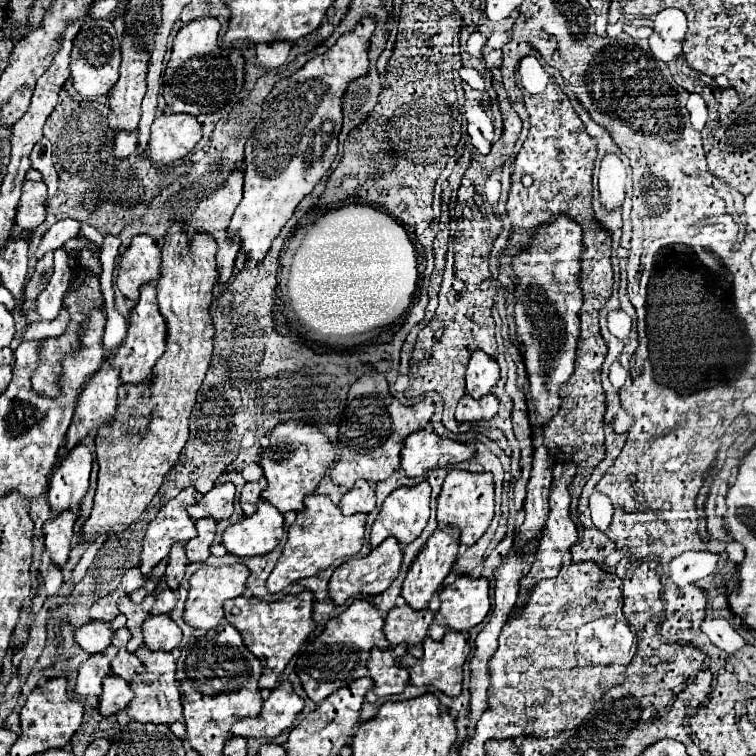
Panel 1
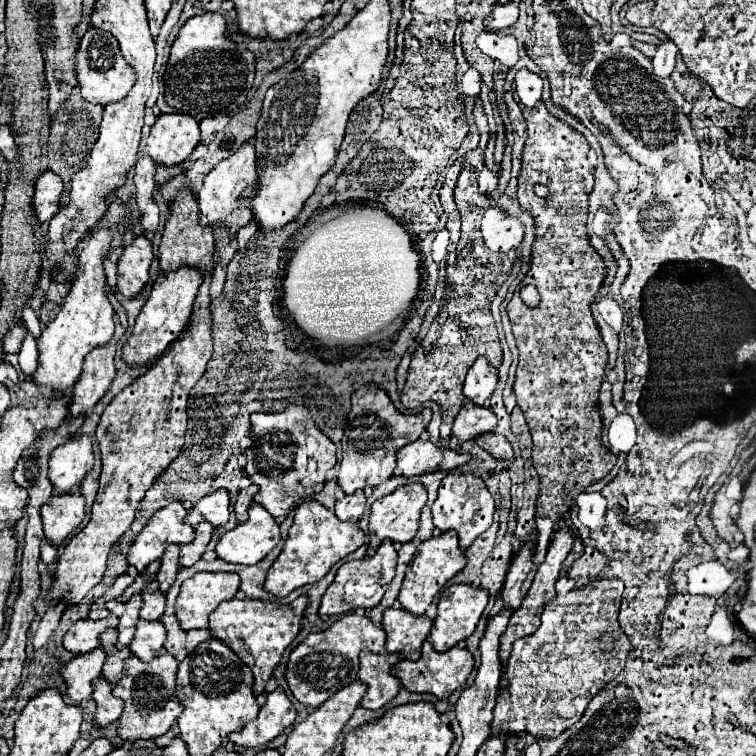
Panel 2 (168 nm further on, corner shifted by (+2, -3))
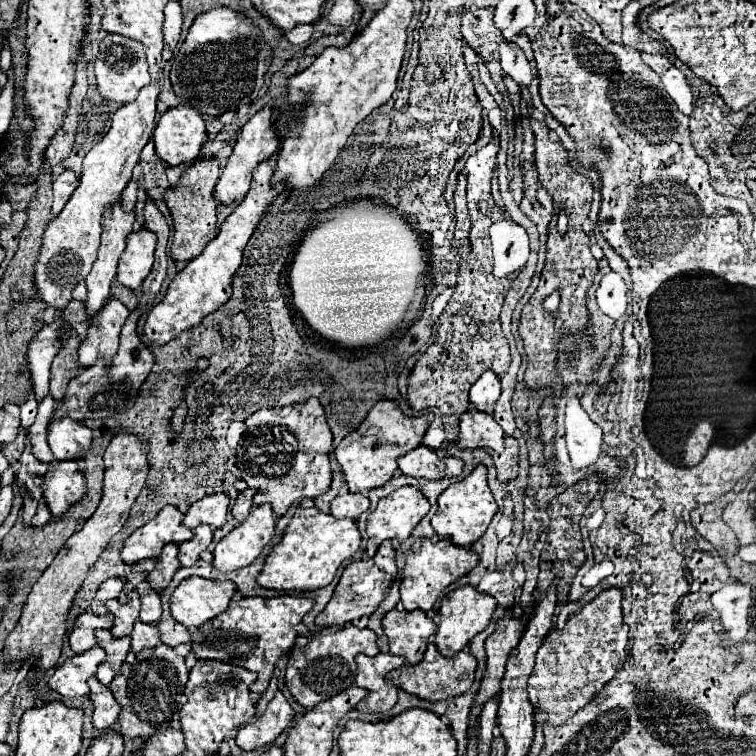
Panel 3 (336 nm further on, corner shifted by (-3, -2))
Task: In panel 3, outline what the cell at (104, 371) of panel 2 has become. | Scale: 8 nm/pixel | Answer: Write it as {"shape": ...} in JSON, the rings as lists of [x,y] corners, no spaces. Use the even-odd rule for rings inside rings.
{"shape":[[[110,299],[100,315],[94,319],[94,325],[88,327],[88,335],[78,349],[78,361],[82,367],[92,367],[96,359],[104,359],[106,369],[118,351],[120,329],[128,317],[128,307],[118,299]]]}

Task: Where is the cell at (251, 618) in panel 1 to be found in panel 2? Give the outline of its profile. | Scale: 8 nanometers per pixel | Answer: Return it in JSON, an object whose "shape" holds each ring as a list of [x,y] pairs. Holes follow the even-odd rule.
{"shape":[[[299,596],[291,604],[279,604],[269,600],[225,600],[221,602],[209,618],[209,636],[227,644],[251,670],[255,676],[253,694],[263,694],[267,680],[271,678],[279,658],[287,650],[287,646],[295,640],[301,628],[303,610],[307,606],[307,596]]]}

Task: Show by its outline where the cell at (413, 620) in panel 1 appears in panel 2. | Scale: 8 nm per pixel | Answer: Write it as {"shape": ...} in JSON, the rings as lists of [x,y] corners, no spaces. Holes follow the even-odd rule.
{"shape":[[[389,608],[383,612],[383,630],[387,634],[387,652],[399,652],[405,658],[417,660],[421,656],[421,644],[429,636],[433,620],[409,614],[407,610]]]}

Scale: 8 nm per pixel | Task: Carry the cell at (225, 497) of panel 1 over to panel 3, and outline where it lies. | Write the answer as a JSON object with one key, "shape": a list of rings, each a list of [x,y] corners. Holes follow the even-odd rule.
{"shape":[[[214,493],[214,495],[206,495],[204,499],[196,501],[188,513],[184,515],[184,523],[190,529],[196,529],[200,523],[210,525],[212,529],[218,529],[226,523],[226,515],[228,515],[228,495],[226,493]]]}

